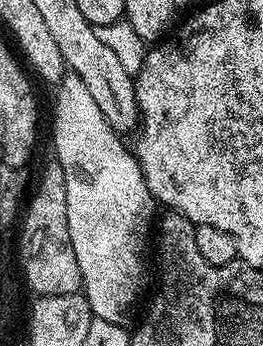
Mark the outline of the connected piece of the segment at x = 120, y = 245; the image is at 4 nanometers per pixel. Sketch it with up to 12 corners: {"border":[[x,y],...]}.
{"border":[[85,81],[57,84],[51,139],[92,316],[143,287],[157,200]]}

